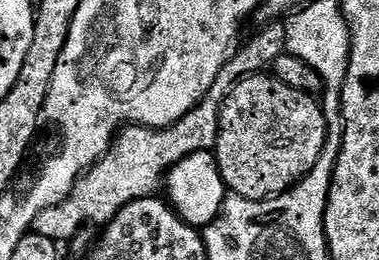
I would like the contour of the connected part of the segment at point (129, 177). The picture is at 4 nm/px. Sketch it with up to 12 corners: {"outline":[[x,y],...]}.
{"outline":[[271,19],[164,129],[126,126],[33,231],[70,242],[214,150],[231,86],[286,50]]}

